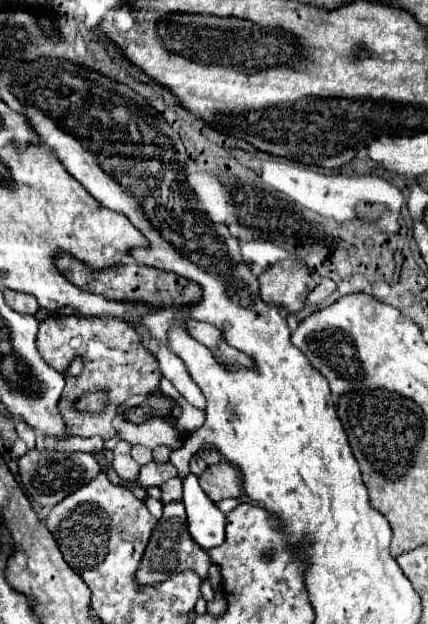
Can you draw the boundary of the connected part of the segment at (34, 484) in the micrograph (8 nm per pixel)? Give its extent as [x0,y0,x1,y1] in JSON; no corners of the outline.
[19,449,101,507]

